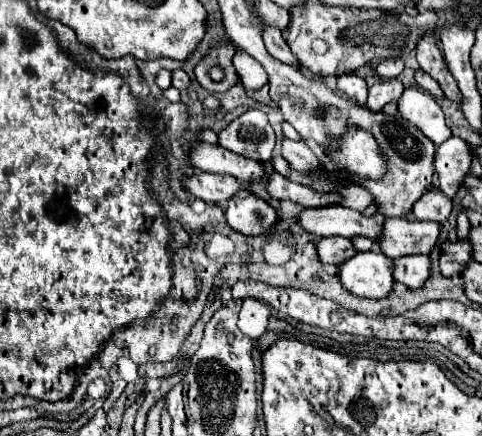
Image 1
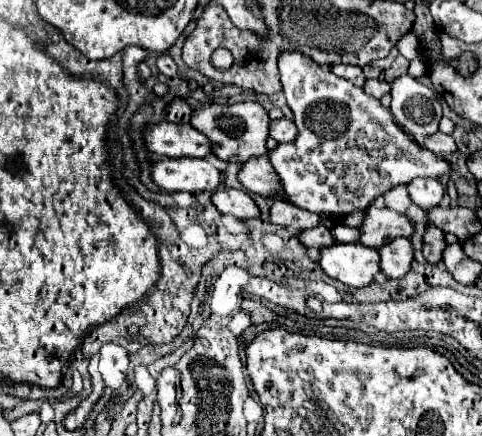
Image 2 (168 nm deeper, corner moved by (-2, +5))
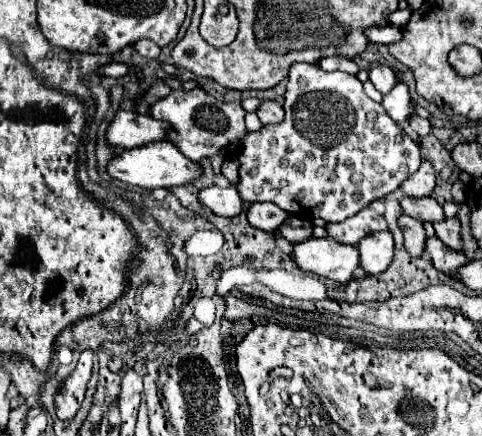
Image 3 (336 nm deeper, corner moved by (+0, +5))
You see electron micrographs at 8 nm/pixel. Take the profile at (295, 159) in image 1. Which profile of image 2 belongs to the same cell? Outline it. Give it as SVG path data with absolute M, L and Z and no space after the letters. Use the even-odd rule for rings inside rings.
M287 118L271 122L271 138L275 138L277 142L283 142L283 144L295 142L297 134L299 134L297 126L291 120L287 120Z

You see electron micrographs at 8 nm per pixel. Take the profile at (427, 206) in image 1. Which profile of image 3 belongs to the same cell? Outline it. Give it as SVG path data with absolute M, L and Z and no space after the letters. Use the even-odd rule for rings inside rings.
M421 160L421 166L417 172L413 172L403 184L401 190L407 196L429 196L435 188L435 170L429 160Z

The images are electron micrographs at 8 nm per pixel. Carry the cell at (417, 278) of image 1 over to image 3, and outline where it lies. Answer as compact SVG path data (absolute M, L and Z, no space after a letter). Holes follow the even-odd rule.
M387 230L367 234L357 242L357 250L359 250L359 266L367 274L379 274L391 264L393 236Z

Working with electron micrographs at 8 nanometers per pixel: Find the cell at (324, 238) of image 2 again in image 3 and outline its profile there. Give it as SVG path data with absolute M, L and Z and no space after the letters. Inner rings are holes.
M289 216L289 220L285 220L277 230L289 242L301 242L301 240L307 240L311 236L311 226L313 224L307 218Z

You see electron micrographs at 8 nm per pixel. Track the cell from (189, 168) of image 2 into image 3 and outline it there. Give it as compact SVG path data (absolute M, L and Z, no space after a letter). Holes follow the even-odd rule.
M159 140L159 142L149 142L137 148L129 148L119 152L117 156L113 156L107 164L107 174L115 180L127 182L131 186L139 186L145 190L151 188L171 188L171 186L179 186L179 184L189 184L193 178L197 178L201 174L201 168L197 162L187 160L177 146L173 146L167 140Z

